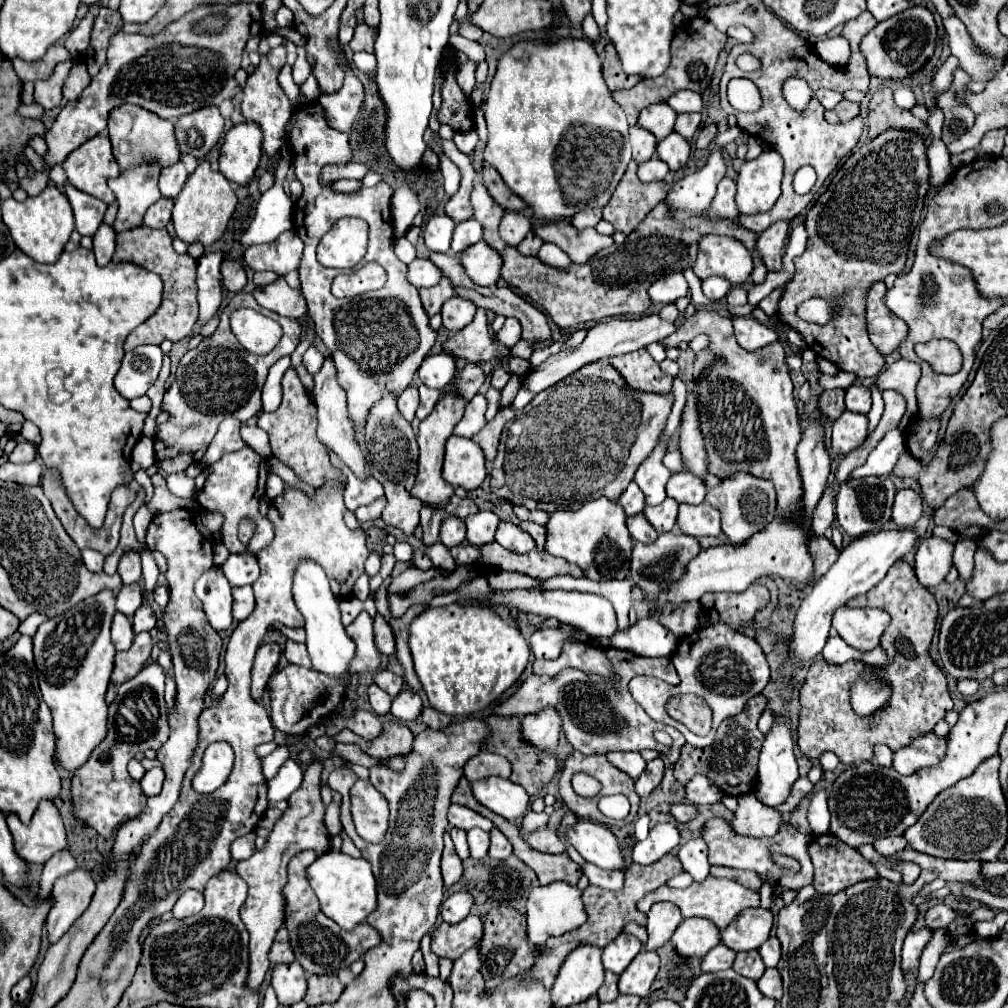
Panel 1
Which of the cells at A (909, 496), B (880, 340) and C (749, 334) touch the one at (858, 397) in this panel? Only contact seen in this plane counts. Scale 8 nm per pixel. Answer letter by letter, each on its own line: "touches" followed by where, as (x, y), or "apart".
A: apart
B: apart
C: apart

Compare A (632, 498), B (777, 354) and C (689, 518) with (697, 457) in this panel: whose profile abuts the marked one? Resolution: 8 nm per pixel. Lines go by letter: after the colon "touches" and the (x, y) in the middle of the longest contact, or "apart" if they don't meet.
A: apart
B: touches (700, 430)
C: apart

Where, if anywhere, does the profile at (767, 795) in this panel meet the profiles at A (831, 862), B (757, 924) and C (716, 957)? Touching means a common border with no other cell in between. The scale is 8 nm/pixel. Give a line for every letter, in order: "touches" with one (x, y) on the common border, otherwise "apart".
A: apart
B: apart
C: apart

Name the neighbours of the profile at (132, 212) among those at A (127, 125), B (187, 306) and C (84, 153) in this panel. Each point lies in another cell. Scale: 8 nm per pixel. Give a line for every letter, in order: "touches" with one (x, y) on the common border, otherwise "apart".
A: touches (144, 162)
B: touches (129, 229)
C: touches (111, 188)

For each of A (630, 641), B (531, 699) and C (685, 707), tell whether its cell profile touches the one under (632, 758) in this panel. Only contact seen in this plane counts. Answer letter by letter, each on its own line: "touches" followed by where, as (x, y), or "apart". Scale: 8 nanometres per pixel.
A: apart
B: touches (623, 751)
C: apart

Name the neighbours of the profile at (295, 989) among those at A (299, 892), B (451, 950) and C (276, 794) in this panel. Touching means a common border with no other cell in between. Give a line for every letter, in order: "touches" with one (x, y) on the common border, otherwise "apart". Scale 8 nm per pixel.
A: touches (301, 966)
B: apart
C: apart

